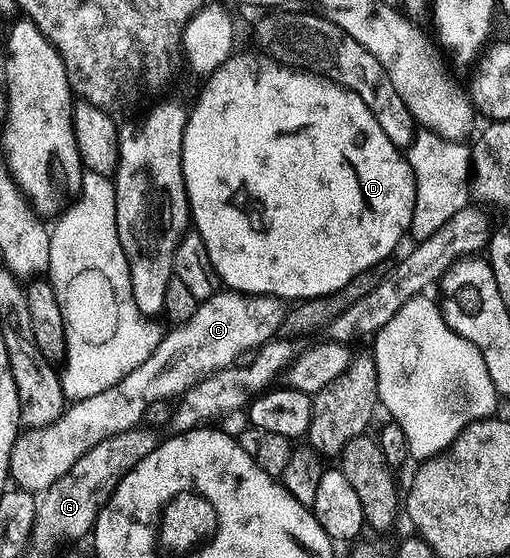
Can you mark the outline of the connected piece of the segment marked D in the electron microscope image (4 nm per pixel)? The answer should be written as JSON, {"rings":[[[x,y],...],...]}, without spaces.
{"rings":[[[231,53],[222,65],[203,80],[206,82],[194,106],[189,106],[183,131],[182,163],[192,229],[204,241],[217,280],[227,290],[236,293],[267,293],[270,297],[281,297],[290,303],[308,297],[327,297],[343,289],[356,275],[360,275],[360,271],[368,271],[374,265],[383,264],[387,260],[385,257],[401,243],[402,236],[407,236],[413,217],[413,174],[403,150],[397,149],[392,139],[384,135],[384,127],[376,123],[376,115],[364,107],[364,99],[360,99],[360,95],[348,91],[336,81],[329,81],[327,77],[291,67],[275,61],[269,55],[258,53]]]}

